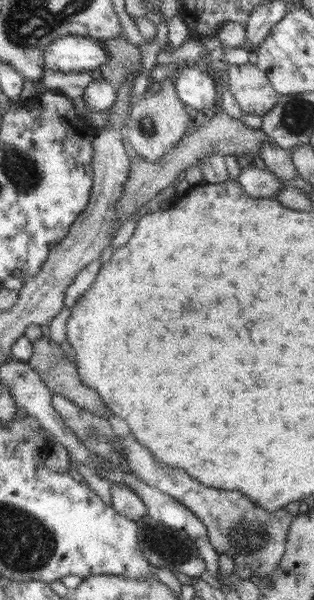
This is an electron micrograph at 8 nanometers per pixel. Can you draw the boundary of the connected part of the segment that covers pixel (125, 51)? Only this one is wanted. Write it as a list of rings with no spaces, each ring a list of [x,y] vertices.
[[[122,36],[100,40],[106,49],[108,60],[99,67],[103,80],[108,81],[116,92],[129,76],[138,76],[142,70],[142,57],[139,48]]]

